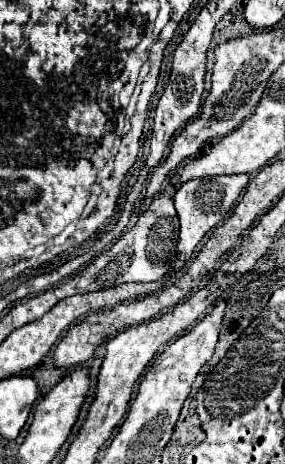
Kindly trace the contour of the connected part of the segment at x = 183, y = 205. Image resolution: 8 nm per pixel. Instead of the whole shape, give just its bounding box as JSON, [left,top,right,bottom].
[176,174,248,256]

